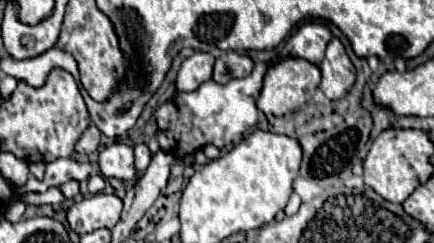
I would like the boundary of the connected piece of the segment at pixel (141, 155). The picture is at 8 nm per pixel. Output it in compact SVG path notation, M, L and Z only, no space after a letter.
M137 144L133 150L135 150L135 168L137 168L137 172L141 174L141 172L145 172L145 168L149 166L151 154L149 154L149 148L147 148L145 144Z

